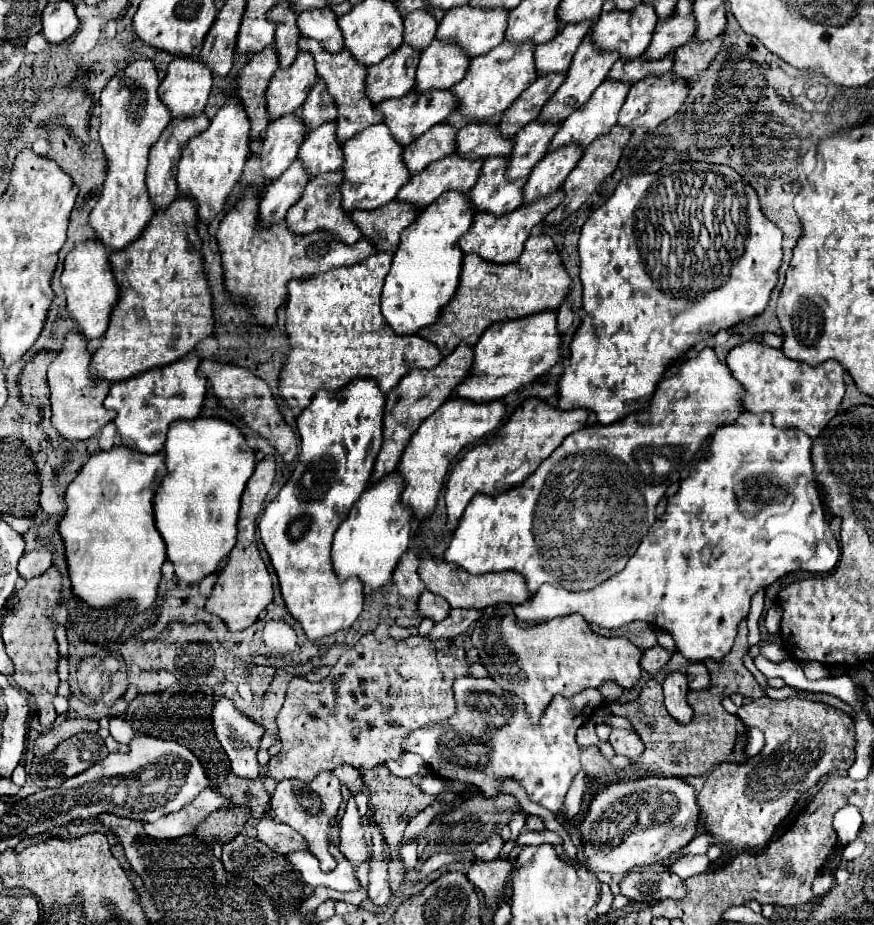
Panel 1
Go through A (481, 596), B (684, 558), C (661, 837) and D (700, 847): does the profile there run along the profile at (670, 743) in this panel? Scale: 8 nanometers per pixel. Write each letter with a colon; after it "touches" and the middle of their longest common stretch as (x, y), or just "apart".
A: apart
B: touches (734, 638)
C: touches (640, 779)
D: apart

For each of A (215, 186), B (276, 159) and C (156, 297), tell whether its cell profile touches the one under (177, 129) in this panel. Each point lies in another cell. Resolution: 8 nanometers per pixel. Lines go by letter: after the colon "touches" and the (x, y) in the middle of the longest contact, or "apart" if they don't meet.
A: touches (181, 155)
B: apart
C: touches (167, 206)

